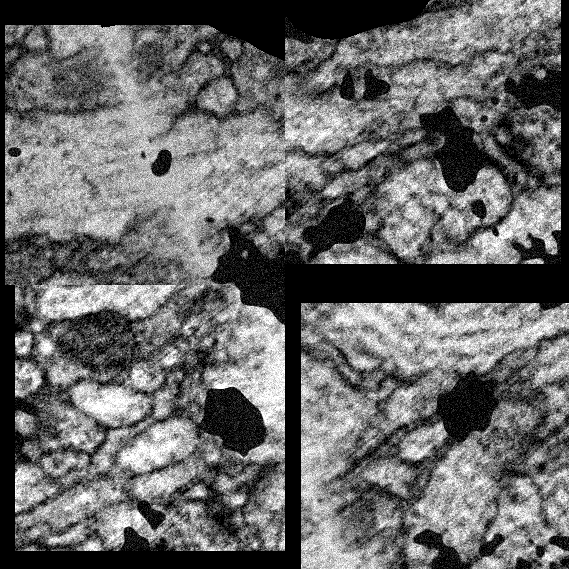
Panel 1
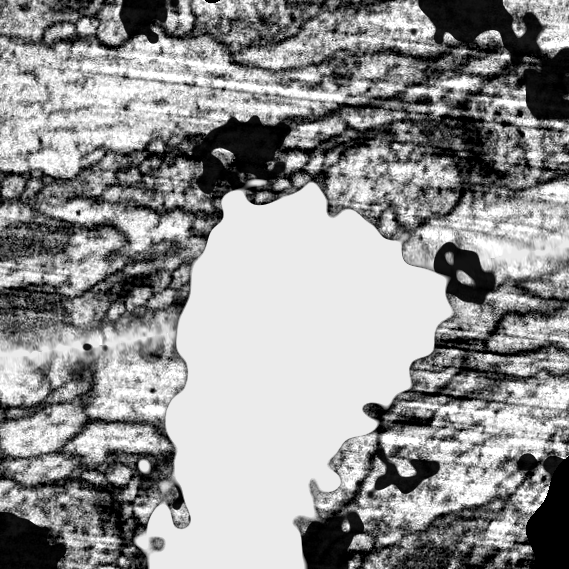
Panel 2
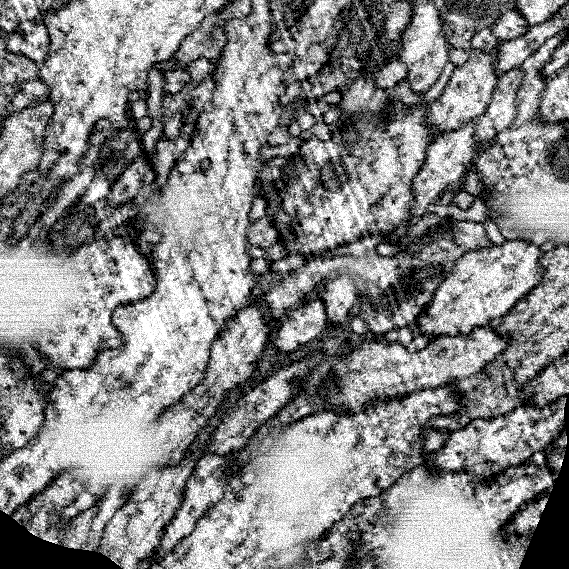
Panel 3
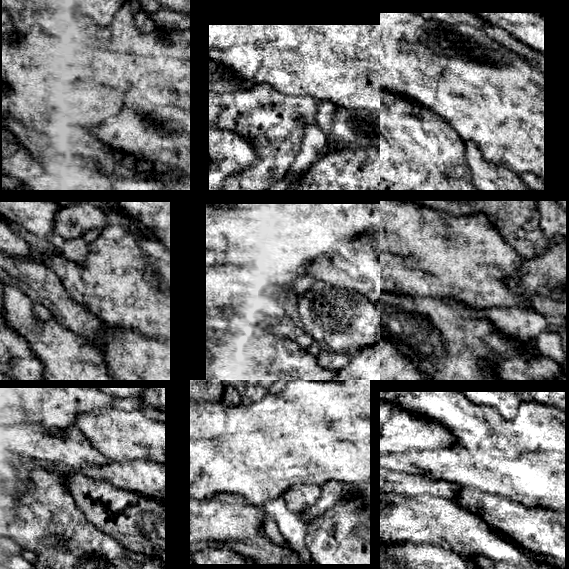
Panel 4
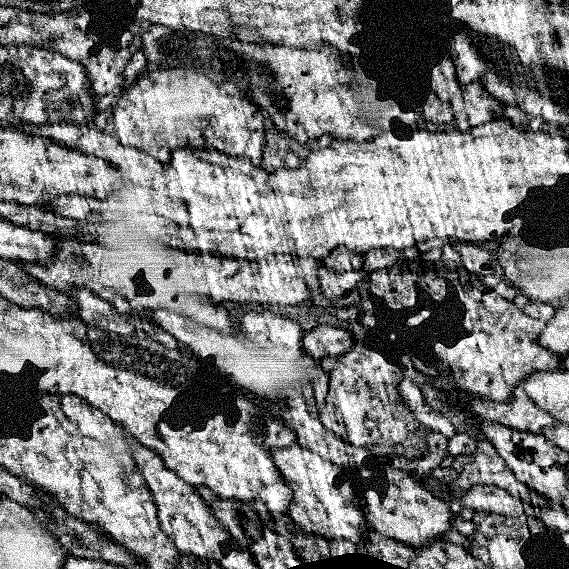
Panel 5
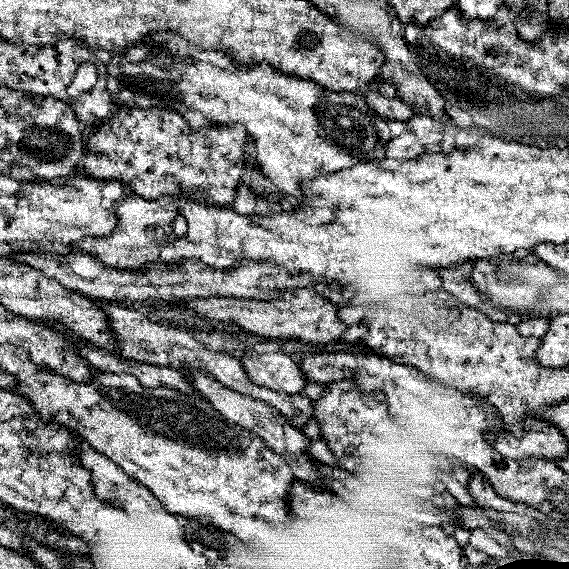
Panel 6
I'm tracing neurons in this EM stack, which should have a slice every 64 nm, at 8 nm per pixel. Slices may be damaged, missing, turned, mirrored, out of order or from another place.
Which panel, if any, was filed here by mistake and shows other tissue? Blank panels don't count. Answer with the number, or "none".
none

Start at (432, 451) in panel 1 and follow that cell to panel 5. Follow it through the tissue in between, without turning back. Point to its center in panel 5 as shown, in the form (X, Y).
(281, 336)

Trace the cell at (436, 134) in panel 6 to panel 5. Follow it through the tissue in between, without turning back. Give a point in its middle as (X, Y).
(434, 111)

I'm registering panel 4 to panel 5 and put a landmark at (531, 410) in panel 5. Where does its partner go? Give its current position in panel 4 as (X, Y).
(100, 452)

